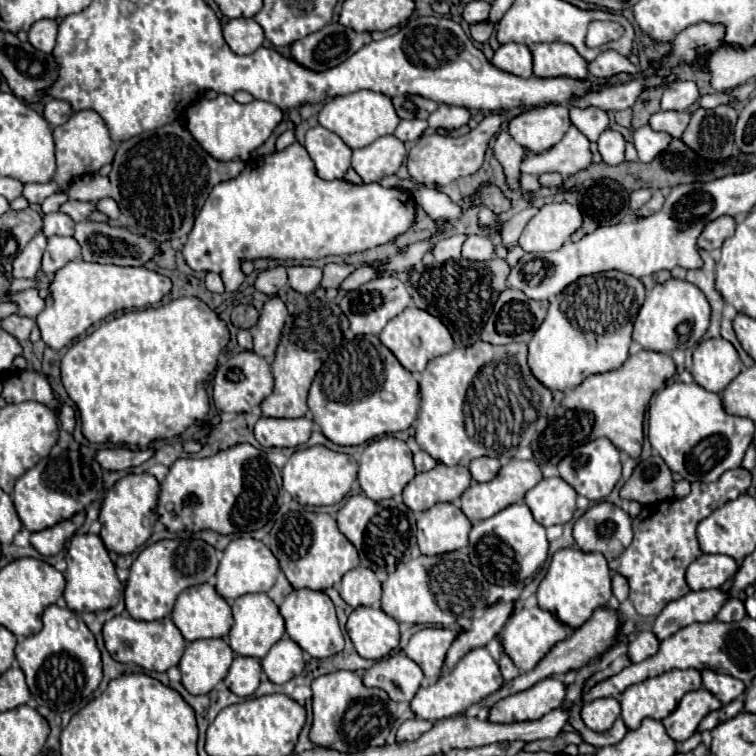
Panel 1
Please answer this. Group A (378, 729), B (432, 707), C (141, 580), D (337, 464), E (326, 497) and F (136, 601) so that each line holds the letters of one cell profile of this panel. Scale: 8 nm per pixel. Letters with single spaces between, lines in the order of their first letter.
A
B
C F
D E

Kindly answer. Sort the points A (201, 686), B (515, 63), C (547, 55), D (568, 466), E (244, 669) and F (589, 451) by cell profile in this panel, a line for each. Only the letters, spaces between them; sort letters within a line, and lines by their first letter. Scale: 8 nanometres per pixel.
A
B
C
D F
E

